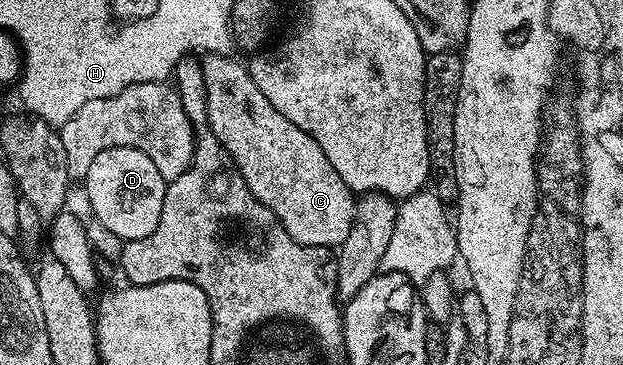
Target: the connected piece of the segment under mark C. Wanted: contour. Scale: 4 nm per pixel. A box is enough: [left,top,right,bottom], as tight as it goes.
[201,53,355,250]

